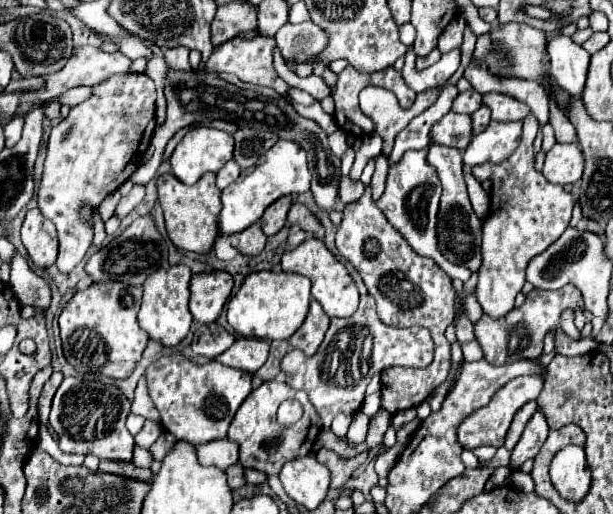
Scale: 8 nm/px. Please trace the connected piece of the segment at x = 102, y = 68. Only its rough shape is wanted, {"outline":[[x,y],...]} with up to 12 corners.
{"outline":[[76,48],[66,68],[44,76],[40,94],[26,94],[16,114],[74,86],[94,86],[126,74],[132,62],[122,52]]}

